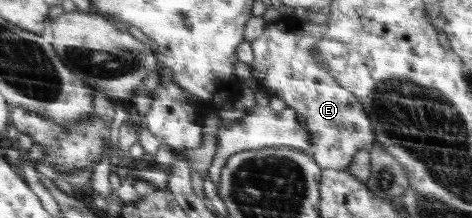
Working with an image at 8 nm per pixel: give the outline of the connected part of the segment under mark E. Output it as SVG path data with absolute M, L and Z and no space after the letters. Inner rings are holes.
M294 16L280 17L275 22L267 22L260 36L251 42L254 61L249 67L253 75L253 84L257 89L270 98L282 99L288 108L295 109L304 116L304 123L307 129L310 129L312 137L312 149L308 152L316 158L316 161L326 169L346 170L352 163L356 151L362 147L369 150L376 139L368 115L362 109L362 102L358 101L358 97L350 90L344 89L335 77L330 77L326 66L320 64L311 54L315 43L322 39L327 29L327 23L314 24L309 19L296 19Z

